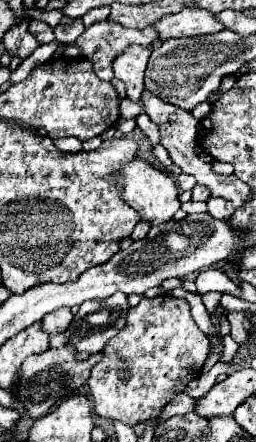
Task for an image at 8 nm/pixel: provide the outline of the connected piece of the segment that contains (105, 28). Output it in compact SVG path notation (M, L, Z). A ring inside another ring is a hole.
M102 20L102 22L96 22L90 28L86 28L86 32L74 44L82 50L84 58L92 60L96 76L102 80L110 80L114 76L112 74L112 62L114 62L116 54L122 54L126 50L126 46L134 46L134 44L148 46L148 44L154 44L156 40L158 40L158 34L152 26L146 26L144 30L128 30L128 28L122 28L120 24L114 24L112 20Z

